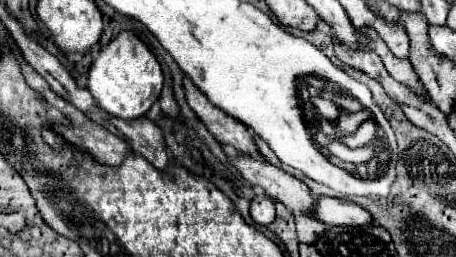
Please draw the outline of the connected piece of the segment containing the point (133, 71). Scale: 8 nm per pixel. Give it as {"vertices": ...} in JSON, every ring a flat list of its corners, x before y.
{"vertices":[[120,32,106,48,100,50,88,74,88,92,92,94,96,106,108,116,116,116,122,120,136,120,144,116,150,106,160,98,162,90,162,68,154,54,146,48,142,40,138,40,132,32]]}

